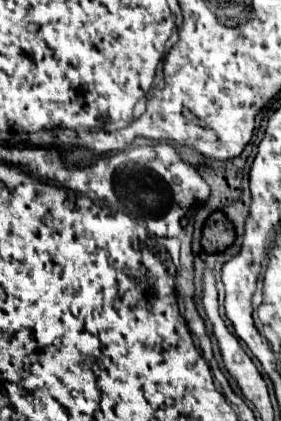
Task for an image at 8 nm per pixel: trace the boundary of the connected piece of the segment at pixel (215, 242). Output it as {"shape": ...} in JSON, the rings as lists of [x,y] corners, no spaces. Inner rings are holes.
{"shape":[[[215,211],[207,219],[207,223],[203,227],[201,245],[203,245],[205,253],[221,253],[229,245],[233,245],[233,241],[235,241],[235,227],[233,227],[233,223],[225,217],[225,213]]]}

